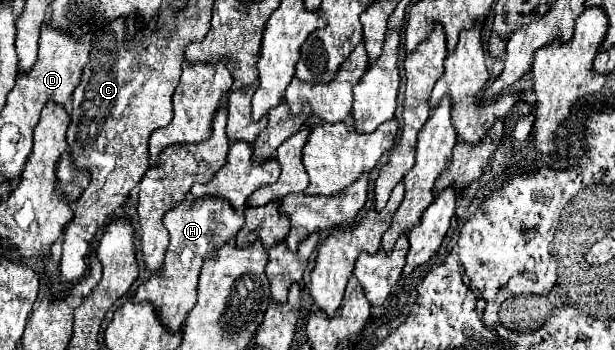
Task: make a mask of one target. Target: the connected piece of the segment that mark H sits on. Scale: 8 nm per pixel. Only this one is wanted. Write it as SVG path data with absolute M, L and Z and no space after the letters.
M217 197L203 199L185 199L181 205L175 205L163 219L169 231L169 247L165 253L163 267L157 275L151 275L145 285L139 285L133 301L135 303L151 303L155 305L163 327L171 333L177 333L185 321L185 315L197 301L197 279L201 273L201 265L205 259L211 259L223 243L231 241L243 227L243 211L237 211L229 205L229 201Z

